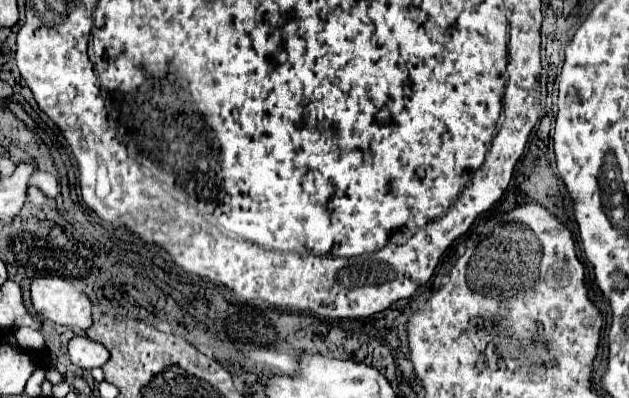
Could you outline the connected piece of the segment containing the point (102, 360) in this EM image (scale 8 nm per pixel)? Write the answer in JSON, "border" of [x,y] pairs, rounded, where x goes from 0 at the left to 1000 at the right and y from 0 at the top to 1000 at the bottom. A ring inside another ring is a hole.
{"border":[[[118,844],[108,864],[108,894],[118,920],[130,930],[146,930],[153,920],[165,920],[175,899],[175,884],[140,844]]]}

